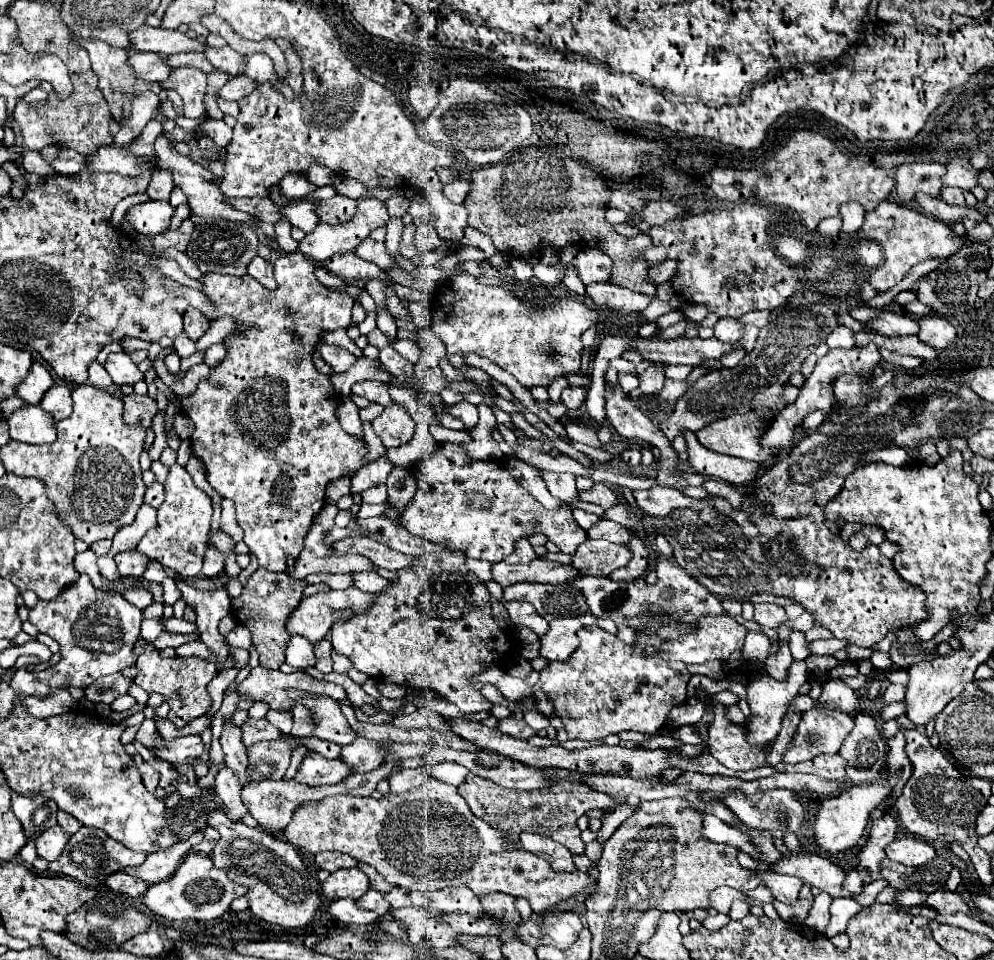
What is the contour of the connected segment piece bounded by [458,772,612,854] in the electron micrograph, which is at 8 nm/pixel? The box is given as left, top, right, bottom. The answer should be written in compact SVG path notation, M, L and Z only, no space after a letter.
M469 772L464 782L458 787L458 792L478 818L486 820L492 828L504 830L512 840L518 842L518 834L524 830L538 832L556 842L562 842L572 854L584 852L584 842L580 840L580 830L576 826L576 820L590 808L598 808L604 812L612 808L612 798L608 794L592 790L590 786L580 782L564 784L564 782L550 780L548 788L528 792L528 790L500 788L498 784Z

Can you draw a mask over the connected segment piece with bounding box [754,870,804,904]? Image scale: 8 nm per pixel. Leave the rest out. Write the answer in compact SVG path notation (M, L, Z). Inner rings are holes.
M756 872L754 874L762 880L762 884L766 888L770 888L772 896L780 902L786 902L786 904L794 904L796 898L798 898L798 892L800 888L804 886L802 880L794 878L794 876L784 876L784 874L776 874L776 872Z

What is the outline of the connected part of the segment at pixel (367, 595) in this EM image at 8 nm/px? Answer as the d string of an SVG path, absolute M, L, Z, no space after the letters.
M346 588L346 590L330 590L330 592L318 592L314 596L308 596L302 600L302 604L292 612L290 620L286 622L288 632L290 634L302 634L312 642L320 642L326 638L326 634L330 632L330 628L334 626L336 620L350 620L354 618L358 612L366 612L372 602L374 602L376 594L374 592L364 592L358 588Z

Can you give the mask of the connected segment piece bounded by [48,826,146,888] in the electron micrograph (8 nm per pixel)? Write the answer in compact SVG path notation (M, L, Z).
M82 826L76 834L70 836L72 840L66 844L62 856L54 862L50 862L48 870L54 872L54 874L60 874L60 876L70 876L86 886L92 886L96 888L100 882L102 882L102 874L104 876L110 876L112 872L116 872L118 868L124 868L124 866L138 866L144 862L146 858L146 852L134 852L134 850L128 850L122 842L116 842L114 838L110 838L106 832L98 830L98 828L88 828L88 826Z

